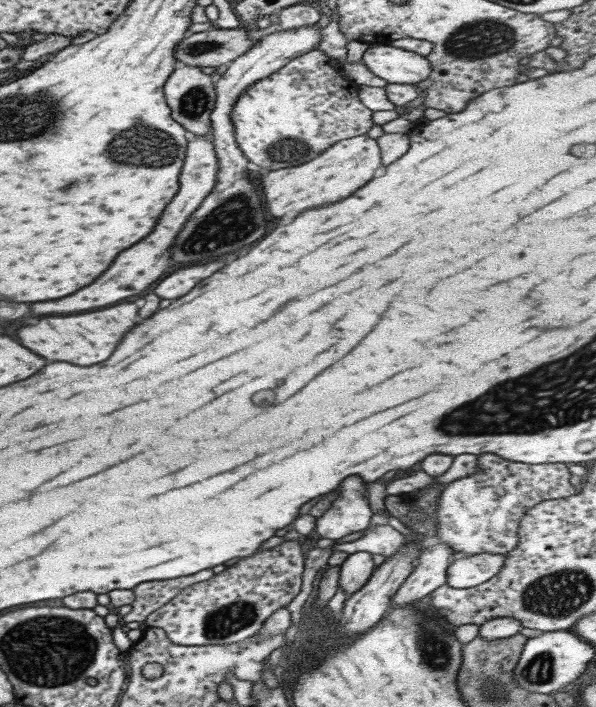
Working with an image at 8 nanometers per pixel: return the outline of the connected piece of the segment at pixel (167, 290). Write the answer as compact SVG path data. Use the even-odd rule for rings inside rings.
M211 262L211 264L203 264L203 266L191 266L191 268L181 268L181 270L175 270L173 274L165 276L155 288L153 292L159 296L159 298L167 298L167 300L173 300L173 298L179 298L183 294L187 294L201 278L207 278L209 274L213 274L217 268L221 268L223 262Z

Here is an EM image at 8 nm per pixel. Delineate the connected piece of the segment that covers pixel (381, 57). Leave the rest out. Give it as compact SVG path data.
M388 44L369 45L361 61L389 84L413 85L425 79L430 71L429 61L424 56Z

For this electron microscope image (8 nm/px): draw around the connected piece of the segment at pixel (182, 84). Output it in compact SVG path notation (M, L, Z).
M187 64L175 68L162 86L165 104L170 108L171 119L183 126L188 136L210 136L209 115L214 107L214 82L210 76L201 73L199 66Z

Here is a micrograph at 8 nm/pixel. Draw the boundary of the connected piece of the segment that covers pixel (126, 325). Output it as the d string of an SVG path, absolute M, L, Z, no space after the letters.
M115 304L103 310L85 312L85 314L73 314L73 316L45 316L35 326L23 326L17 330L19 344L35 352L37 356L45 360L63 360L69 364L79 366L91 366L97 362L103 362L117 346L121 336L135 324L137 318L137 306L135 304Z

